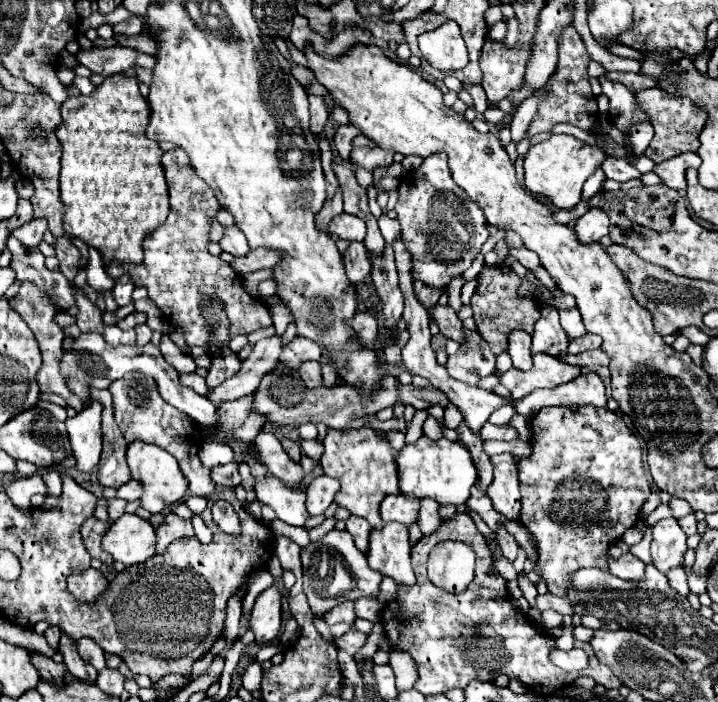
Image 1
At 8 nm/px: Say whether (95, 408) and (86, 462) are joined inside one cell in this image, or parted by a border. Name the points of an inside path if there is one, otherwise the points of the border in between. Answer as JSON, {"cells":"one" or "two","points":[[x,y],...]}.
{"cells":"one","points":[[90,435]]}

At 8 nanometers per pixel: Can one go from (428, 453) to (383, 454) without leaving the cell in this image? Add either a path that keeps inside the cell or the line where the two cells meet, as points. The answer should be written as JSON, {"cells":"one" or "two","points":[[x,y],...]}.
{"cells":"two","points":[[397,452],[396,463],[398,467],[400,493]]}

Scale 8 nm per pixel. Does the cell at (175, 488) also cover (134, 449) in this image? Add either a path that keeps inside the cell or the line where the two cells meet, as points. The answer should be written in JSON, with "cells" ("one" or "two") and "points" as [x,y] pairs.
{"cells":"one","points":[[175,487]]}

